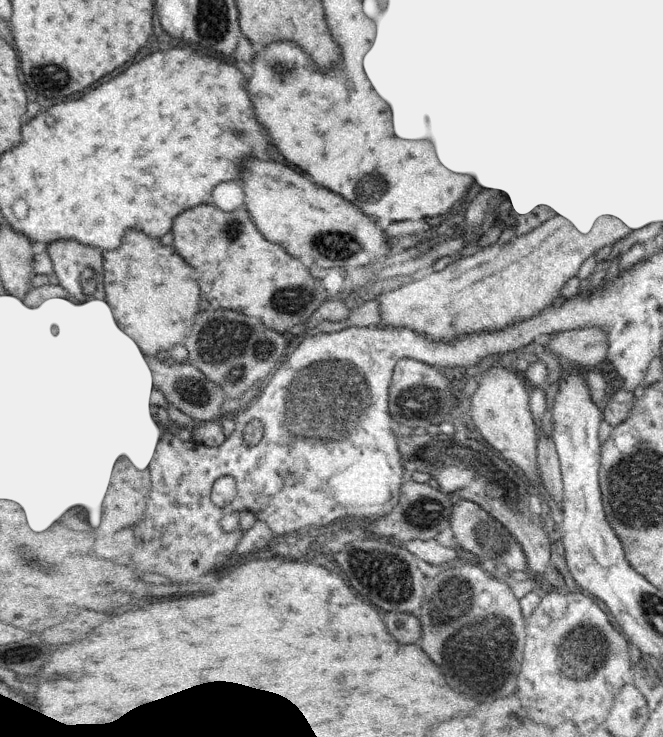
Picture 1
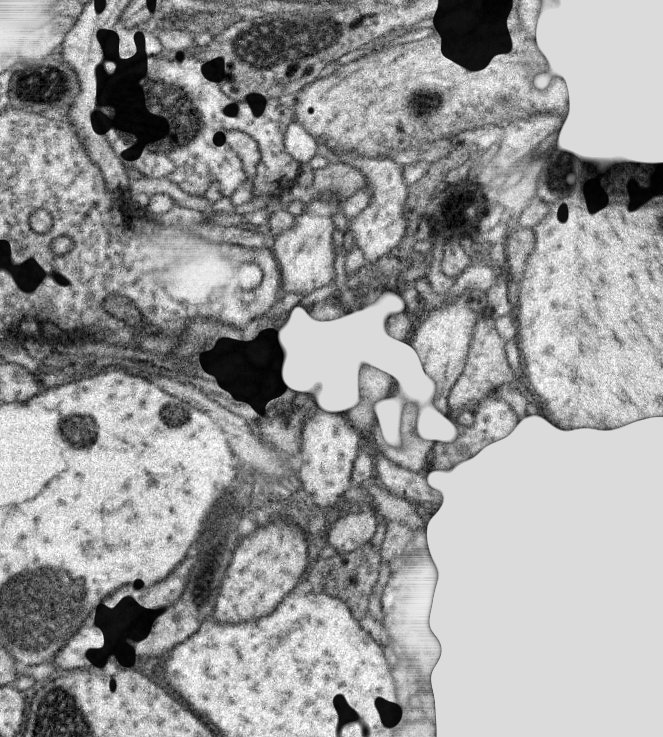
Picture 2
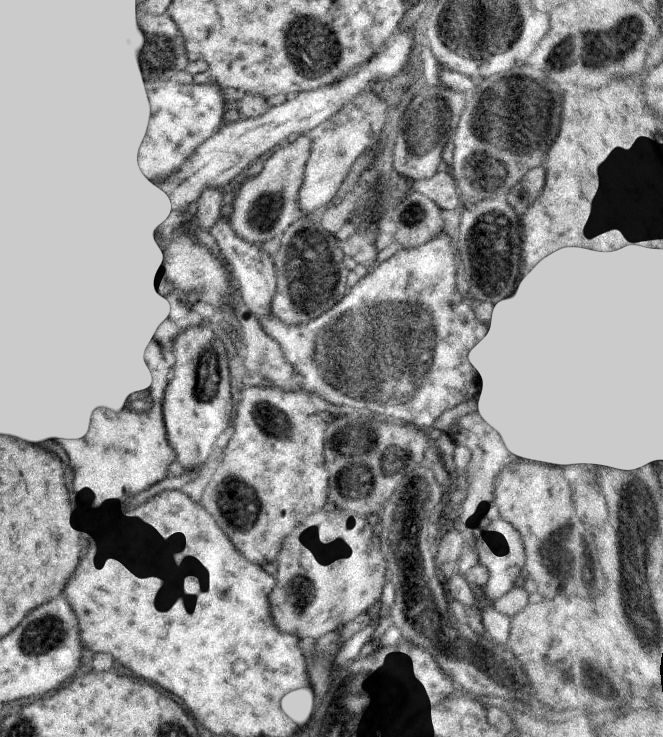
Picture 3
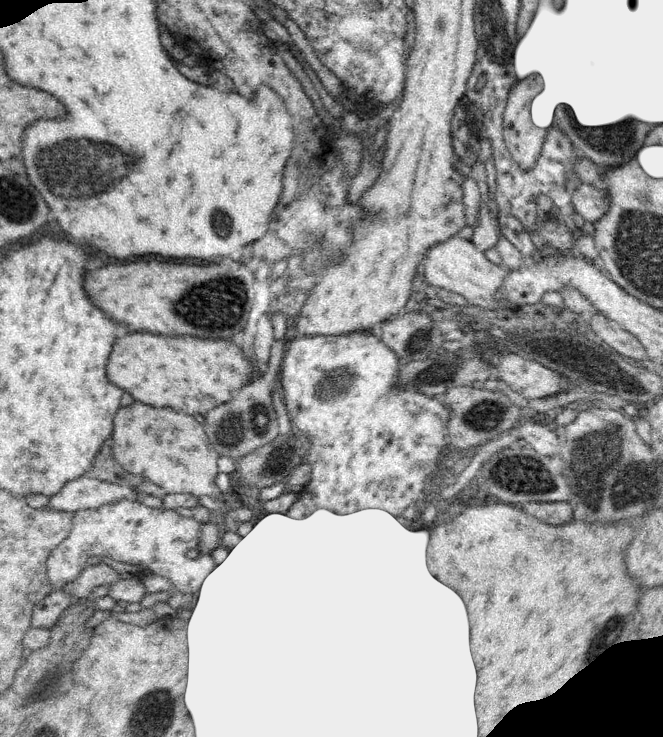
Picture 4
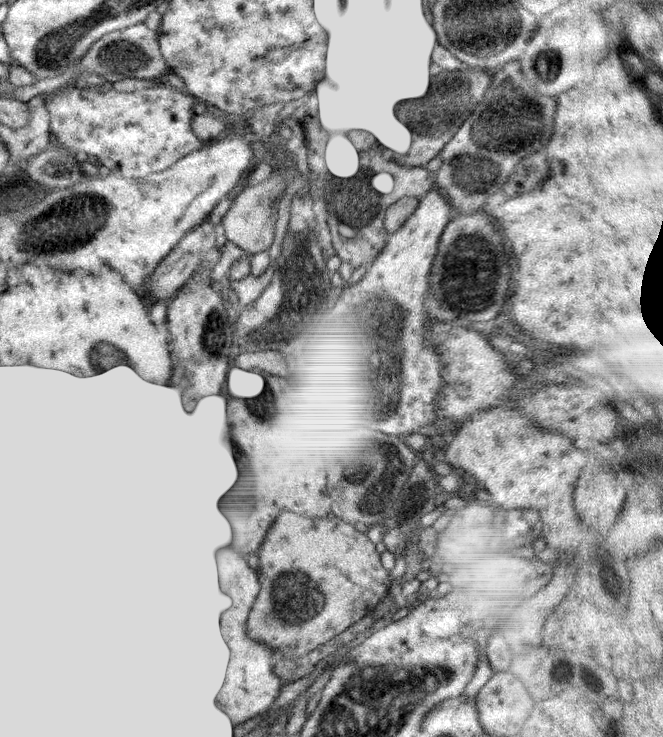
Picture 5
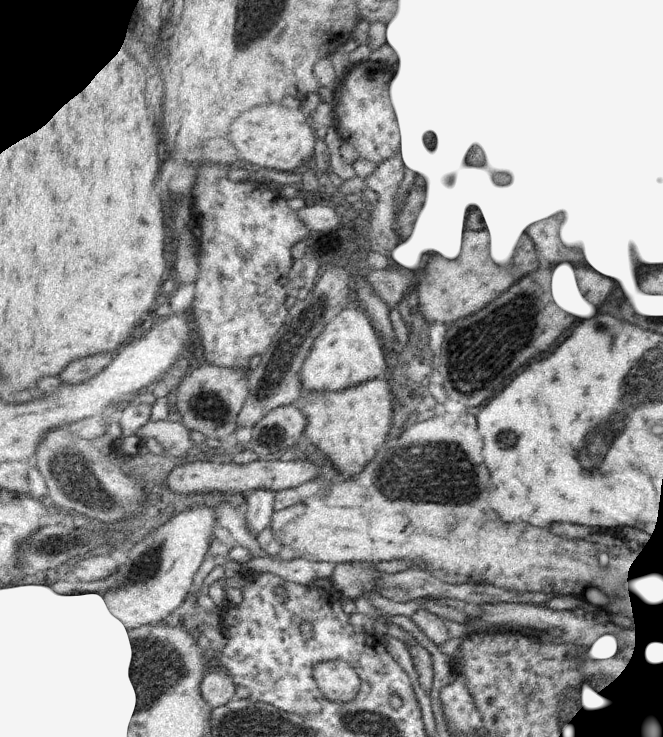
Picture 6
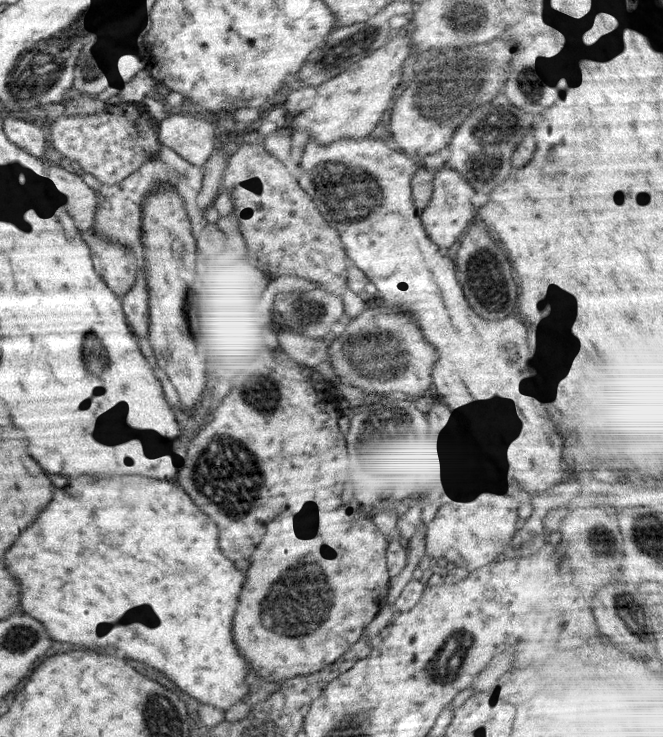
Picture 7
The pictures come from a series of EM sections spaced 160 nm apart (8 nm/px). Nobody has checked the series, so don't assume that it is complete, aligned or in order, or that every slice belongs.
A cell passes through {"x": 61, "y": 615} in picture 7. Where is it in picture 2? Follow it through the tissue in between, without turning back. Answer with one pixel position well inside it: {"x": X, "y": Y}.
{"x": 306, "y": 689}

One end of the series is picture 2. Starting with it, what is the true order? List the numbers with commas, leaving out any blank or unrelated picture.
2, 6, 4, 1, 3, 5, 7

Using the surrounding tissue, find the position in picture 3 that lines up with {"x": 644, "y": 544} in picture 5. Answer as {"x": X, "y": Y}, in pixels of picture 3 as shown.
{"x": 637, "y": 563}

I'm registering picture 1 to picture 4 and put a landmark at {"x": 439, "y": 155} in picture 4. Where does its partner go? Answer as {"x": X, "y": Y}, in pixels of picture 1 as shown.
{"x": 554, "y": 275}

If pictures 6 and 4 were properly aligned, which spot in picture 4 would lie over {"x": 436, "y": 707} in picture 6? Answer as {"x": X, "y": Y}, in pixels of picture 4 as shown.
{"x": 452, "y": 38}

